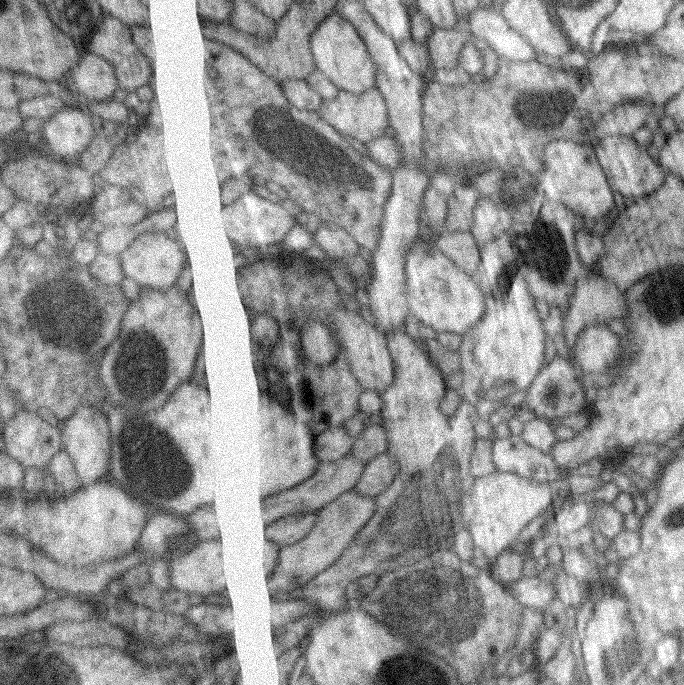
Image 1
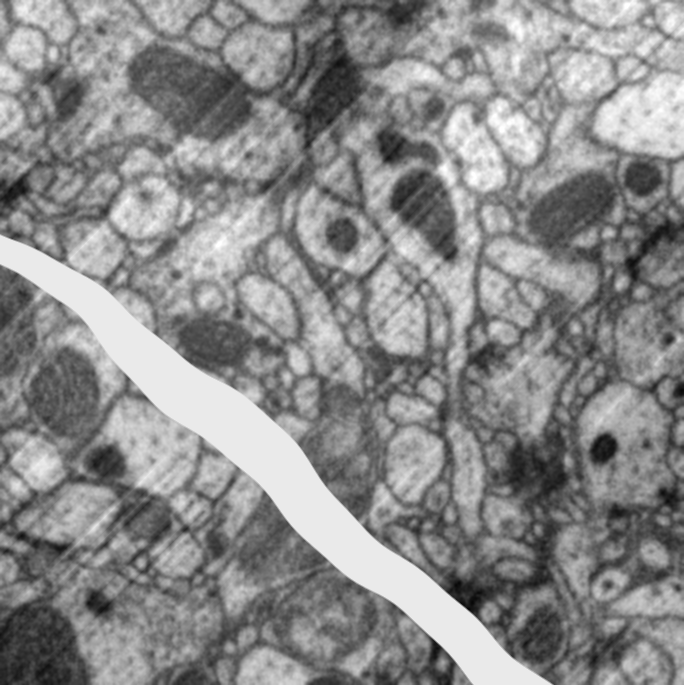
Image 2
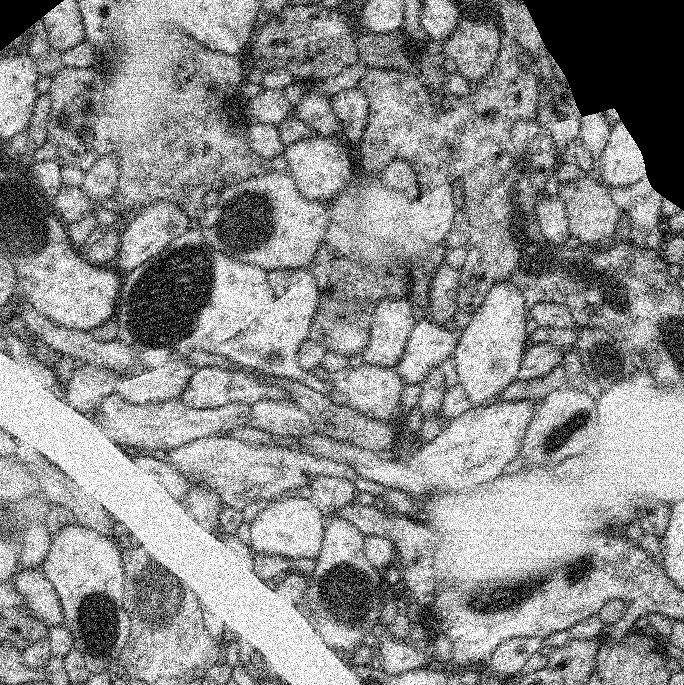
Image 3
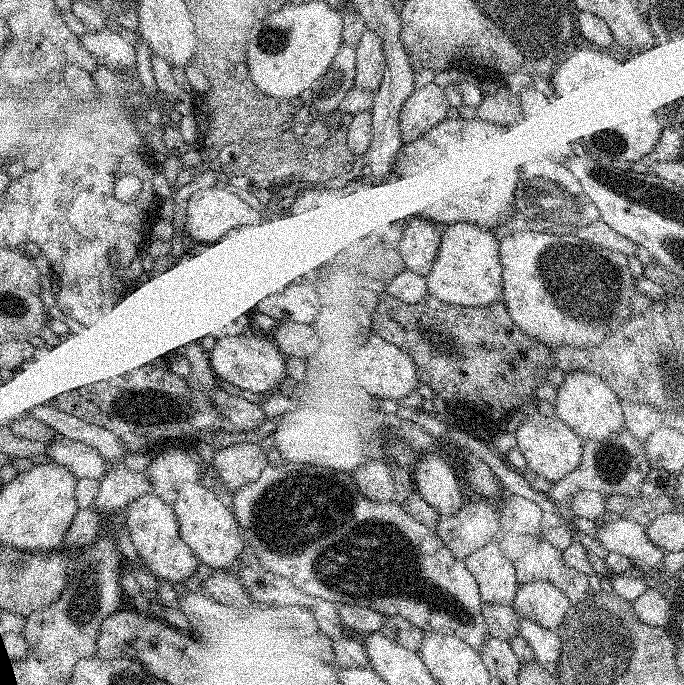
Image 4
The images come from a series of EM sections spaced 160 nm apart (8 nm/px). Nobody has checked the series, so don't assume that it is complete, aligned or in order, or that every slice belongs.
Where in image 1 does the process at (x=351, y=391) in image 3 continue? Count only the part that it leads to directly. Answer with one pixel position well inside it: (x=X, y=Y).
(x=419, y=518)

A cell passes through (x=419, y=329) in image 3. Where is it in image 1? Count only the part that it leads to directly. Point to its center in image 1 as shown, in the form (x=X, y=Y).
(x=400, y=89)

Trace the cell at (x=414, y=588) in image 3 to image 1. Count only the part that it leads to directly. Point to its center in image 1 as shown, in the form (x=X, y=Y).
(x=553, y=392)

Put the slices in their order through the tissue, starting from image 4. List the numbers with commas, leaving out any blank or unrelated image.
4, 2, 1, 3

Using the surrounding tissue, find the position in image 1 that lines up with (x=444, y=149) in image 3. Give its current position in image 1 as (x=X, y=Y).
(x=230, y=146)

